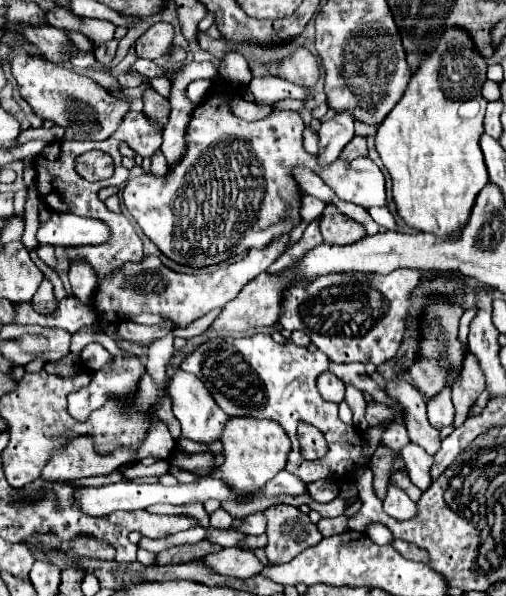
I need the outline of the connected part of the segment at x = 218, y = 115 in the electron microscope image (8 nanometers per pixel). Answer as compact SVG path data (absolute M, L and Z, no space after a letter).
M217 82L211 88L211 94L195 108L193 118L187 128L187 154L179 166L169 170L167 176L139 176L135 182L127 182L123 190L123 204L137 220L145 236L177 264L203 268L221 264L233 256L239 256L251 248L263 248L279 234L291 232L293 226L299 224L299 208L301 208L301 190L293 180L291 170L295 166L309 166L317 172L325 184L345 202L353 202L363 208L385 206L385 178L379 166L371 158L357 158L351 162L343 162L341 158L335 164L321 168L315 162L315 156L307 154L303 148L303 120L297 112L291 110L273 110L273 114L259 122L245 122L231 114L227 100L237 94L237 88L227 82Z

